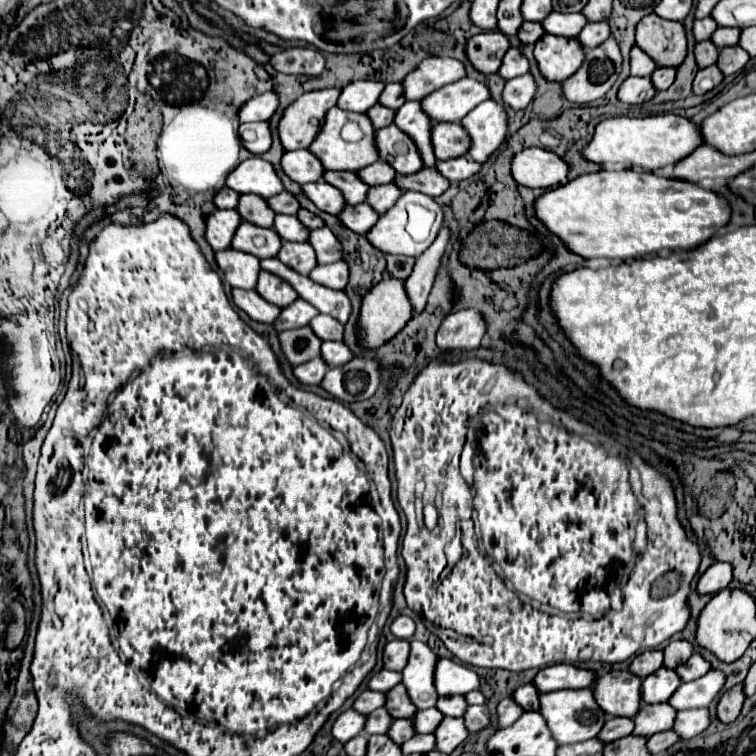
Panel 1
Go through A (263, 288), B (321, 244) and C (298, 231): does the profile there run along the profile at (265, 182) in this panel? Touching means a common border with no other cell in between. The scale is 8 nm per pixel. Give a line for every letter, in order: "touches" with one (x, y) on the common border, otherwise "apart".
A: apart
B: apart
C: apart

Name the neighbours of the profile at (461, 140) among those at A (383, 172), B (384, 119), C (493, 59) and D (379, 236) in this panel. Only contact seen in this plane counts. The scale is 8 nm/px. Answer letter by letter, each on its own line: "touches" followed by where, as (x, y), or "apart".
A: apart
B: apart
C: apart
D: apart

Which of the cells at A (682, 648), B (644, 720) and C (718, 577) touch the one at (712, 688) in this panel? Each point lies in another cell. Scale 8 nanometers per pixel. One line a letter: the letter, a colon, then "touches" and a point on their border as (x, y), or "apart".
A: apart
B: touches (672, 706)
C: apart

